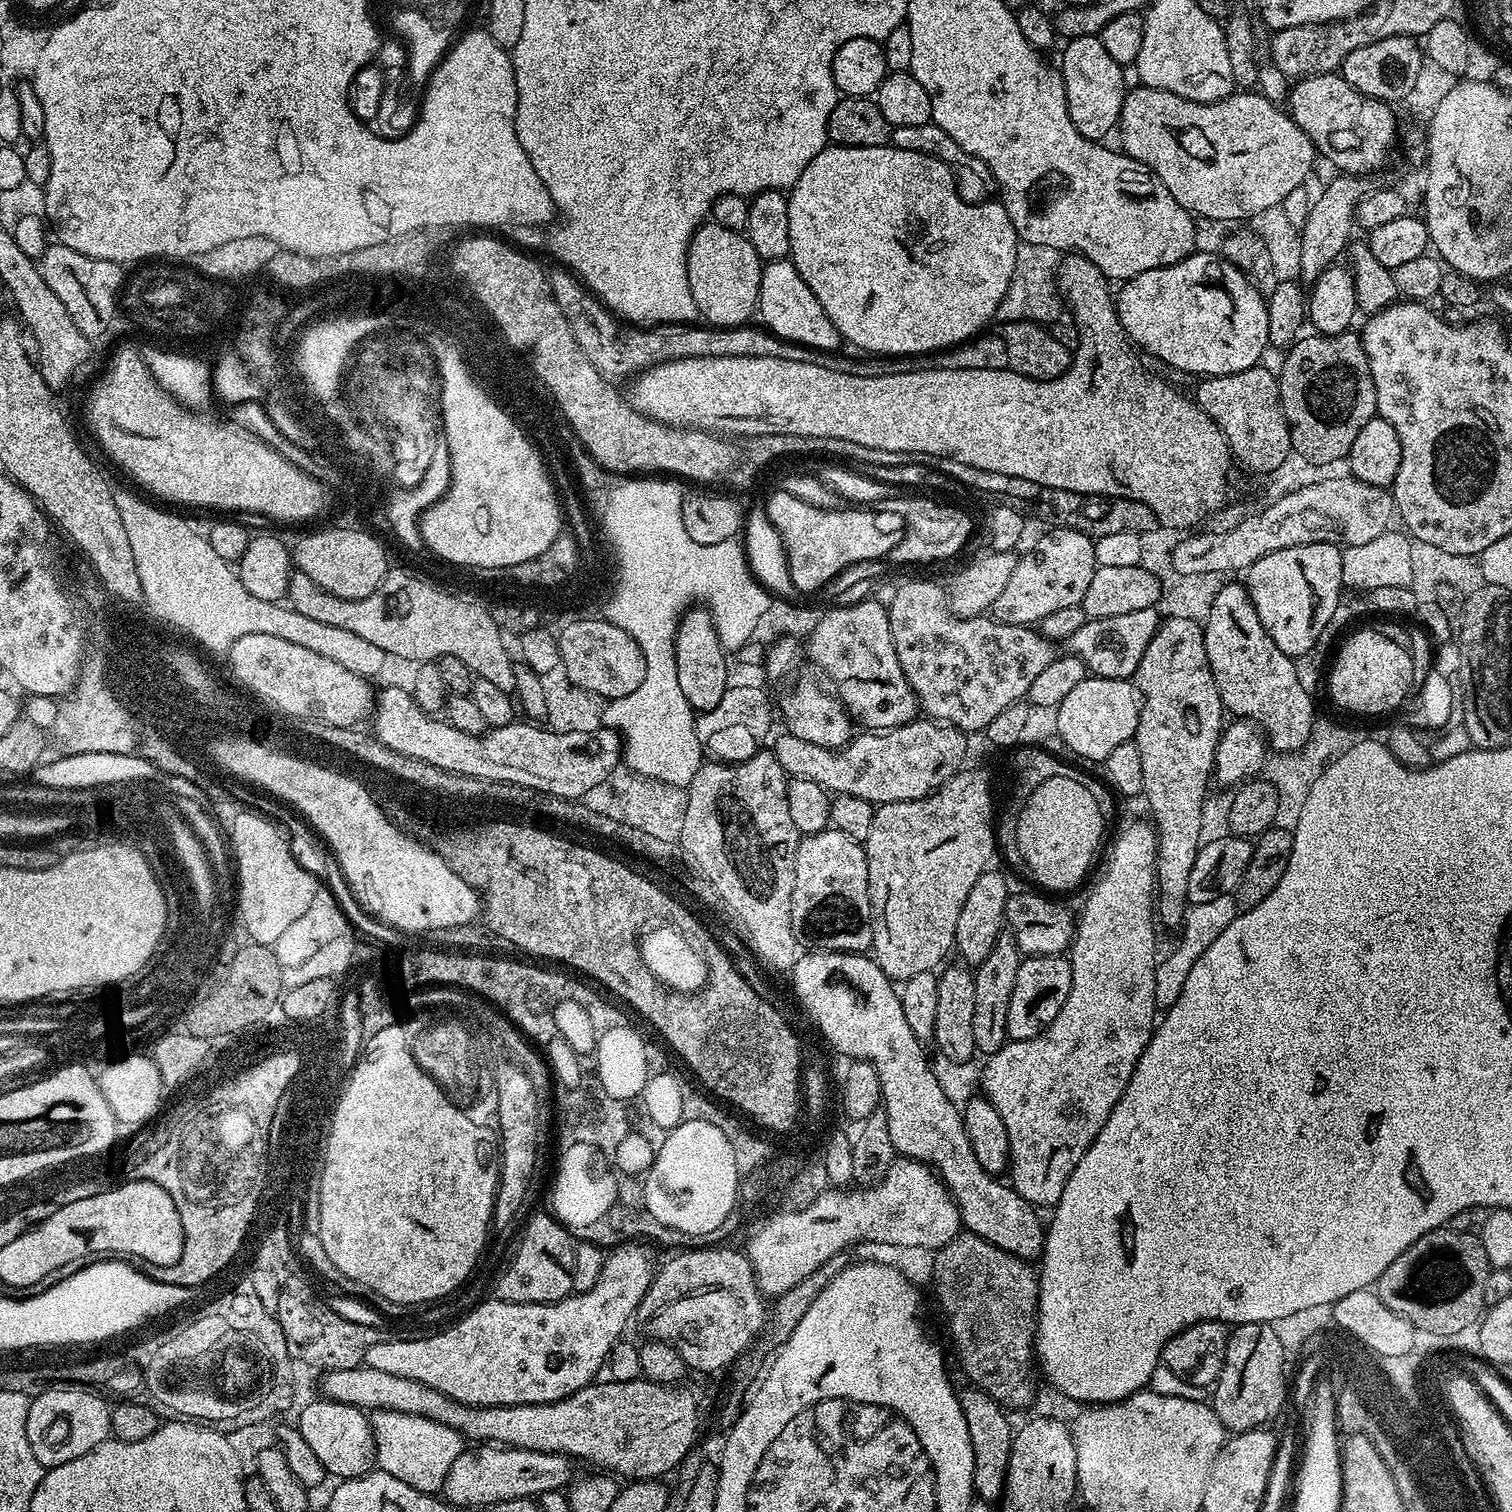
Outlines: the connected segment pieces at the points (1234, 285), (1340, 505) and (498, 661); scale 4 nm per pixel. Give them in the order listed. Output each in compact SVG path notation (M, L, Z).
M1193 251L1176 264L1146 270L1123 281L1124 288L1115 297L1116 313L1133 345L1141 344L1143 351L1157 356L1177 373L1197 372L1197 377L1225 376L1255 368L1261 363L1268 342L1268 302L1246 273L1235 268L1223 255Z
M1351 475L1341 479L1318 481L1308 484L1302 489L1288 492L1284 497L1278 497L1273 504L1264 504L1261 512L1254 511L1244 517L1238 526L1224 533L1211 530L1196 530L1180 538L1170 555L1170 568L1176 571L1177 577L1190 574L1225 574L1224 572L1243 573L1258 558L1266 558L1266 554L1274 554L1274 550L1286 550L1290 546L1302 546L1314 542L1326 542L1337 546L1362 546L1366 542L1374 542L1382 533L1389 531L1388 524L1394 520L1394 501L1392 493L1387 488L1370 486L1370 482L1362 482Z
M296 570L288 583L287 599L298 614L326 626L350 630L350 634L366 638L366 642L378 646L378 650L389 657L436 662L442 655L453 655L469 667L473 677L481 676L509 694L515 693L514 660L508 657L508 648L504 645L505 633L495 624L489 609L483 608L476 600L455 596L420 576L389 570L374 594L347 600L318 586L310 574Z

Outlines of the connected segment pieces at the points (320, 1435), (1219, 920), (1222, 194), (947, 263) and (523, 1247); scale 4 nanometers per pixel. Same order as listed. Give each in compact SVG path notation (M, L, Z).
M317 1398L301 1410L300 1417L294 1420L294 1427L314 1449L329 1477L336 1476L337 1481L342 1481L373 1471L376 1464L375 1436L365 1409Z
M1235 895L1214 898L1214 902L1198 902L1185 911L1182 929L1178 934L1180 941L1177 942L1176 949L1156 965L1154 998L1157 1009L1170 1010L1178 1004L1178 994L1182 994L1182 990L1188 986L1190 970L1194 970L1194 962L1198 962L1198 958L1206 954L1210 942L1214 942L1214 938L1218 938L1218 934L1222 934L1222 930L1226 930L1226 926L1230 926L1230 922L1234 922L1237 915Z
M1136 86L1133 92L1131 89L1124 97L1124 105L1120 111L1119 132L1121 144L1119 147L1125 156L1134 158L1149 168L1162 182L1162 186L1166 186L1166 190L1170 190L1173 198L1187 212L1192 213L1193 217L1205 216L1208 220L1248 220L1251 216L1260 216L1263 212L1270 211L1271 208L1279 209L1286 196L1295 188L1301 187L1313 175L1314 165L1318 160L1317 150L1310 142L1306 130L1302 130L1302 126L1295 124L1291 115L1279 103L1272 103L1256 90L1240 90L1235 94L1228 95L1224 100L1203 104L1198 101L1188 101L1186 98L1179 97L1178 94L1168 93L1166 90Z
M829 143L814 158L814 162L810 162L810 166L806 166L806 170L802 170L802 174L798 178L798 182L787 193L788 213L790 214L790 259L794 267L798 270L798 274L806 282L806 286L810 286L810 290L814 294L814 298L818 298L818 302L822 302L822 310L830 318L830 322L834 322L834 326L840 332L841 337L845 341L848 340L856 348L861 348L861 353L875 354L880 358L895 358L897 356L919 356L925 354L940 353L945 349L949 349L955 345L963 344L965 341L971 341L977 334L983 333L988 327L988 319L991 321L995 317L998 306L1002 302L1002 298L1006 294L1006 290L1010 286L1010 282L1014 278L1014 274L1018 270L1016 264L1016 247L1018 241L1016 239L1016 231L1014 230L1014 222L1010 222L1010 214L1006 214L1004 205L999 199L993 198L984 200L981 204L971 204L961 198L960 191L956 188L956 177L952 174L952 169L947 164L943 164L938 158L927 156L921 152L914 150L902 150L901 148L893 148L888 144L882 146L842 146L841 144Z
M547 1211L528 1220L520 1245L504 1273L496 1280L495 1299L511 1304L557 1304L573 1295L572 1267L574 1266L574 1236L568 1228Z

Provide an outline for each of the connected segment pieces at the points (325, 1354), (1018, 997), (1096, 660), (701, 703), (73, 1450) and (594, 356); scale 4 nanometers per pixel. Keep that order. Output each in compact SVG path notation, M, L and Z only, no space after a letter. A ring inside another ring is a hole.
M292 1280L284 1288L284 1295L280 1298L280 1319L283 1321L284 1331L288 1333L292 1359L309 1363L315 1370L324 1372L361 1367L366 1358L366 1350L370 1350L370 1346L374 1346L382 1338L381 1329L360 1326L339 1314L334 1316L332 1311L328 1312L328 1309L313 1299L300 1280Z
M1067 955L1028 956L1021 959L1018 979L1014 982L1014 994L1010 994L1010 1010L1006 1018L1008 1040L1034 1038L1044 1032L1058 1018L1058 1010L1066 1006L1072 989L1072 962Z
M1155 607L1144 610L1133 610L1128 614L1118 614L1117 617L1087 619L1085 624L1074 631L1066 641L1067 651L1077 656L1091 675L1115 680L1132 680L1138 670L1138 662L1142 662L1142 654L1146 654L1146 646L1150 646L1150 638L1159 630L1162 616Z
M698 606L689 608L681 616L680 624L676 627L676 665L678 666L678 686L682 686L682 694L686 702L690 702L693 711L709 712L722 700L722 694L729 687L727 682L728 658L724 655L726 655L726 650L717 636L712 616L709 615L707 609Z
M84 1386L65 1387L48 1388L40 1393L37 1391L28 1406L26 1438L30 1442L30 1450L34 1450L34 1458L38 1458L46 1470L62 1466L62 1462L74 1462L74 1458L82 1458L82 1454L109 1439L112 1430L110 1404L98 1393L90 1392L96 1390Z
M559 271L550 276L552 296L558 302L582 354L586 354L588 361L599 370L601 376L612 382L627 381L656 364L694 358L692 352L672 352L672 324L629 326L605 308L571 271Z

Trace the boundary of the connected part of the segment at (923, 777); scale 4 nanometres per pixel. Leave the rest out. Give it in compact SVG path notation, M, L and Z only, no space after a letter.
M917 718L911 724L903 724L887 730L864 730L853 735L844 748L826 749L804 742L794 734L785 731L776 740L774 751L778 758L778 766L791 779L806 778L810 782L818 782L830 794L854 794L854 798L866 798L874 806L890 802L906 802L922 800L925 796L942 787L951 776L965 767L964 755L968 752L969 737L959 728L951 724L941 724L931 718Z

